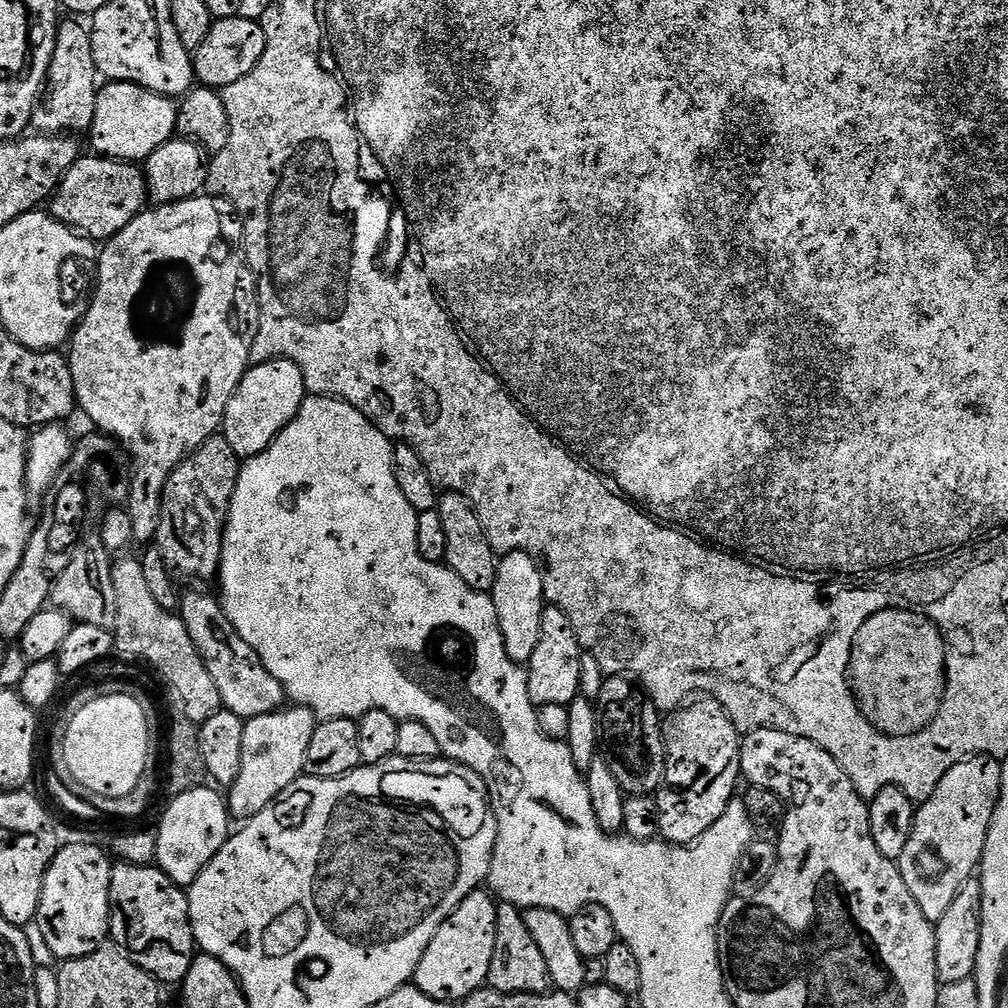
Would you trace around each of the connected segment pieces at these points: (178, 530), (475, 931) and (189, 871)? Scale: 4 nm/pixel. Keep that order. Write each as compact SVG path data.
M217 434L210 437L198 450L191 452L170 474L162 494L160 525L154 544L162 550L162 558L173 577L185 576L188 580L217 579L224 549L224 525L228 523L228 511L232 505L232 495L240 477L241 467L242 460L234 454L234 446L226 442L223 434Z
M477 890L465 898L457 908L438 926L434 938L430 938L430 946L426 946L426 954L422 954L422 962L418 962L414 977L414 987L435 1000L459 1002L485 987L490 974L490 962L494 958L494 942L496 941L496 905L487 891Z
M195 787L180 795L173 795L160 820L160 829L155 829L154 832L155 867L161 868L179 888L185 890L192 887L198 874L202 874L202 870L216 857L218 850L222 850L230 835L230 813L225 797L215 787L208 787Z

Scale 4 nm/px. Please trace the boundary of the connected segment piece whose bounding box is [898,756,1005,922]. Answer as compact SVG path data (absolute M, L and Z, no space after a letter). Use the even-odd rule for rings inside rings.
M969 756L966 760L959 760L955 766L947 769L941 775L930 798L916 808L916 821L912 827L910 842L906 842L906 850L902 850L898 867L902 874L902 882L906 882L910 894L914 894L914 902L918 902L918 907L922 909L922 914L926 914L928 920L933 922L940 920L942 914L946 914L946 910L954 902L958 890L962 890L965 882L973 879L981 867L986 838L994 818L994 810L1000 801L1004 767L1005 765L994 756ZM924 850L938 853L938 858L941 859L944 868L938 872L922 870L921 853Z

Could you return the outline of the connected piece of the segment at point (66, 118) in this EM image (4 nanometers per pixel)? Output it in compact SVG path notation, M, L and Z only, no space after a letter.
M68 18L56 29L56 45L54 46L54 58L50 62L48 82L44 85L42 99L32 118L31 127L40 134L84 134L91 133L94 122L94 106L96 105L96 93L98 91L98 73L94 62L94 46L92 34L87 27L79 24L79 19Z

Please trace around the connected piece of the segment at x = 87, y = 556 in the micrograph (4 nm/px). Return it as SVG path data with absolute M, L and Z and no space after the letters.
M99 535L81 539L74 551L69 555L62 574L52 581L51 607L59 608L68 613L73 621L102 626L109 630L116 627L118 606L114 606L114 582L112 581L112 560L106 546L100 541Z

